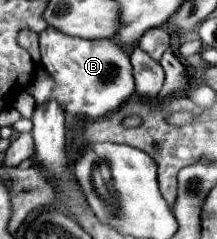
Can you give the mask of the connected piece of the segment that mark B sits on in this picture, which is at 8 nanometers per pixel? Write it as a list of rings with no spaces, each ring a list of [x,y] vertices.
[[[47,27],[39,33],[39,47],[41,63],[55,81],[55,87],[51,91],[33,91],[37,93],[37,103],[55,97],[67,113],[97,119],[107,115],[109,111],[115,111],[135,93],[129,53],[111,39],[85,41],[77,37],[67,37],[57,29]]]

